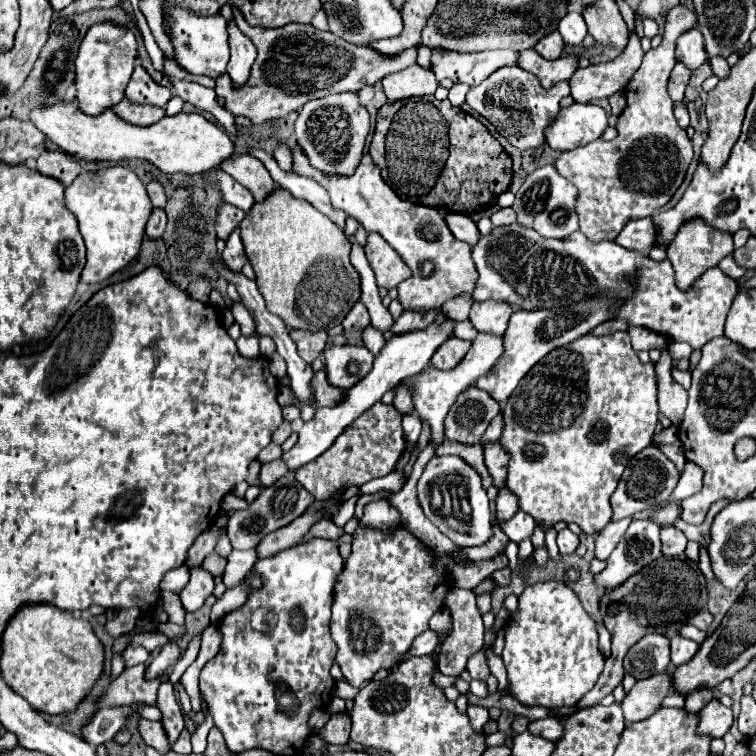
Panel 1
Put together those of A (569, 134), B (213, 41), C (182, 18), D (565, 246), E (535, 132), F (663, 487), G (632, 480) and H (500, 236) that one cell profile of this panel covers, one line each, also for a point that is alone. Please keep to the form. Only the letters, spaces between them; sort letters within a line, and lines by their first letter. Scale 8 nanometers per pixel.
A
B C
D H
E
F G

